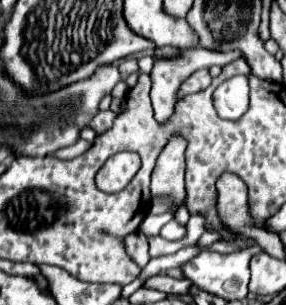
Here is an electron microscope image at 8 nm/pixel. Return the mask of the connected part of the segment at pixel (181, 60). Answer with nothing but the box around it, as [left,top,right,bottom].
[150,46,241,124]

